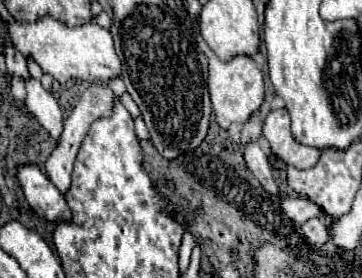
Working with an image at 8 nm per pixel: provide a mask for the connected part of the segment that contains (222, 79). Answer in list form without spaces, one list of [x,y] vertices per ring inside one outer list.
[[[193,32],[193,39],[197,40],[197,49],[207,55],[209,59],[209,93],[211,103],[215,111],[215,119],[221,129],[229,129],[231,123],[245,123],[253,111],[259,109],[265,97],[265,85],[263,85],[263,73],[257,67],[255,59],[249,55],[235,55],[231,61],[223,63],[217,59],[217,55],[211,51],[199,32]]]

